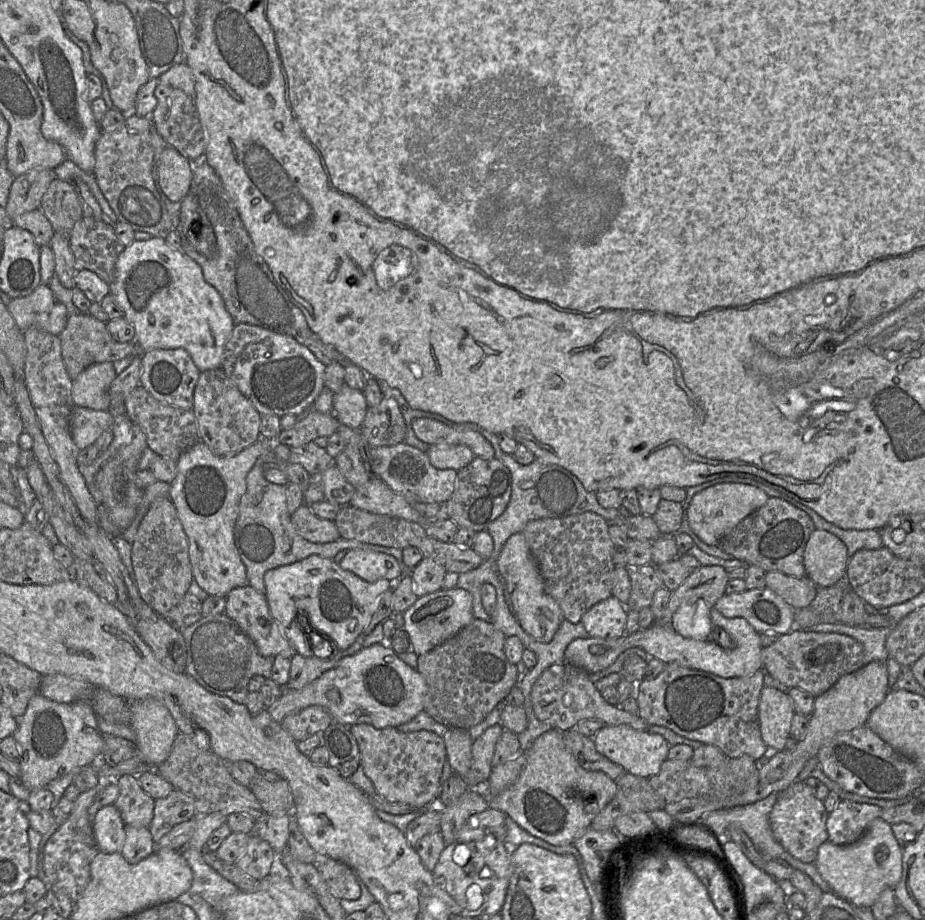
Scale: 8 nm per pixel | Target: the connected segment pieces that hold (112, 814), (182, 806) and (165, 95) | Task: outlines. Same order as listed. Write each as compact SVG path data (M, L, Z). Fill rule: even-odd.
M114 804L97 811L93 818L92 829L99 851L121 853L125 841L125 823Z
M177 789L167 797L155 800L153 819L148 827L155 843L176 825L198 816L194 808L195 800Z
M182 62L161 74L154 95L157 106L152 112L151 121L158 133L168 145L173 146L188 160L199 161L204 159L206 134L201 125L196 106L195 80L191 68Z

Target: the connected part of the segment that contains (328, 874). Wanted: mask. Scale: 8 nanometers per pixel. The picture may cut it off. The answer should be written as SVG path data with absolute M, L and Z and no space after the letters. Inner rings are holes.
M318 855L314 865L334 897L347 900L359 898L359 879L349 866L330 857Z

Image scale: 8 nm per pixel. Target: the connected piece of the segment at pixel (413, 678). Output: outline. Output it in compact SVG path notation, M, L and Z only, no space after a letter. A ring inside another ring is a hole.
M387 643L374 644L352 656L342 658L334 668L311 683L302 689L285 690L285 693L290 693L290 697L293 697L294 705L298 705L298 709L312 705L321 706L330 714L333 722L346 726L365 723L376 729L397 728L411 721L424 711L428 693L424 677L401 661ZM330 690L338 690L340 702L333 702L328 698Z

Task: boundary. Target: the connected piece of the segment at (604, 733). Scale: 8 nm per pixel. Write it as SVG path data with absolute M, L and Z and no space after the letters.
M604 725L593 737L597 751L612 762L621 765L626 772L650 778L660 772L662 763L668 759L669 742L660 734L648 730L636 730L628 725Z

